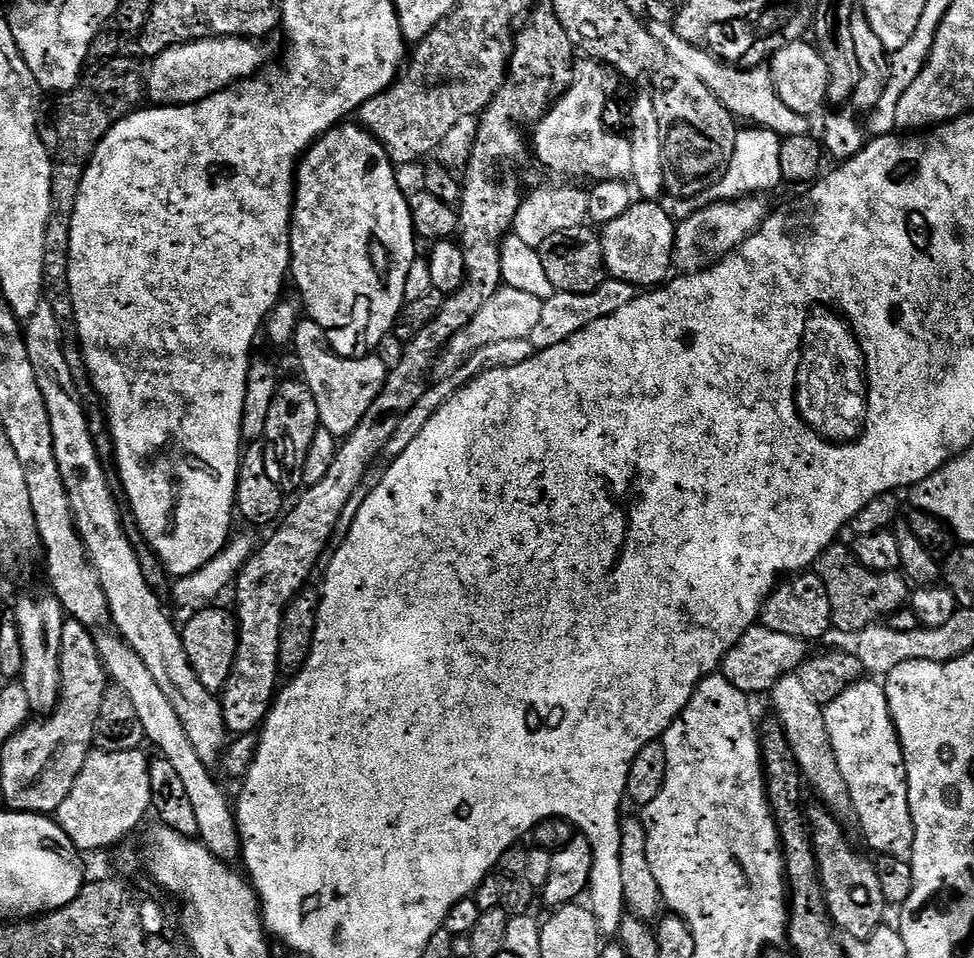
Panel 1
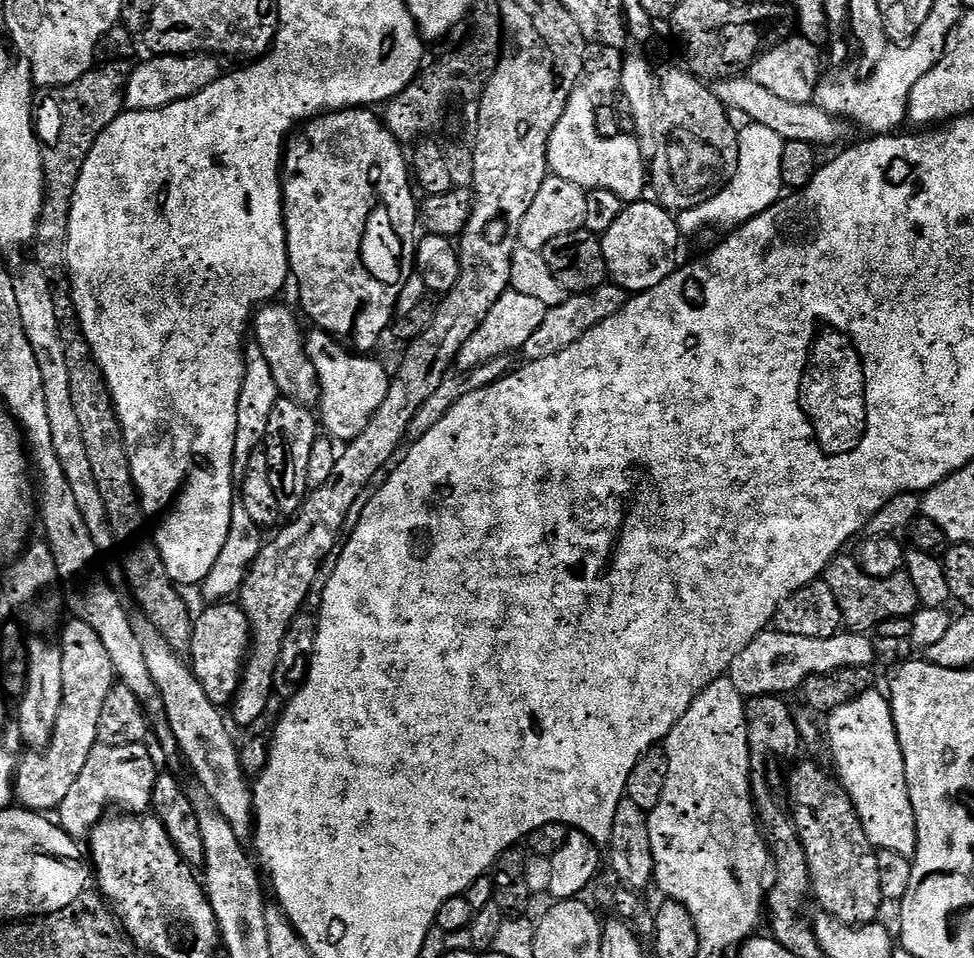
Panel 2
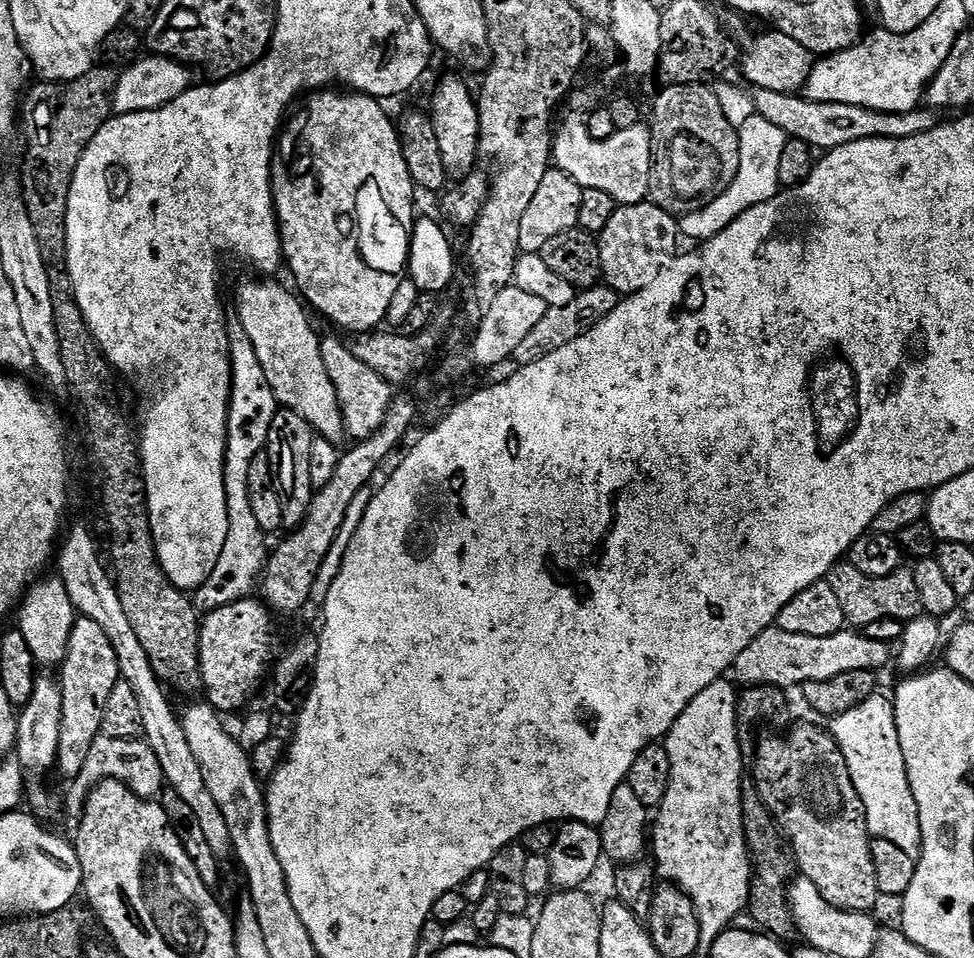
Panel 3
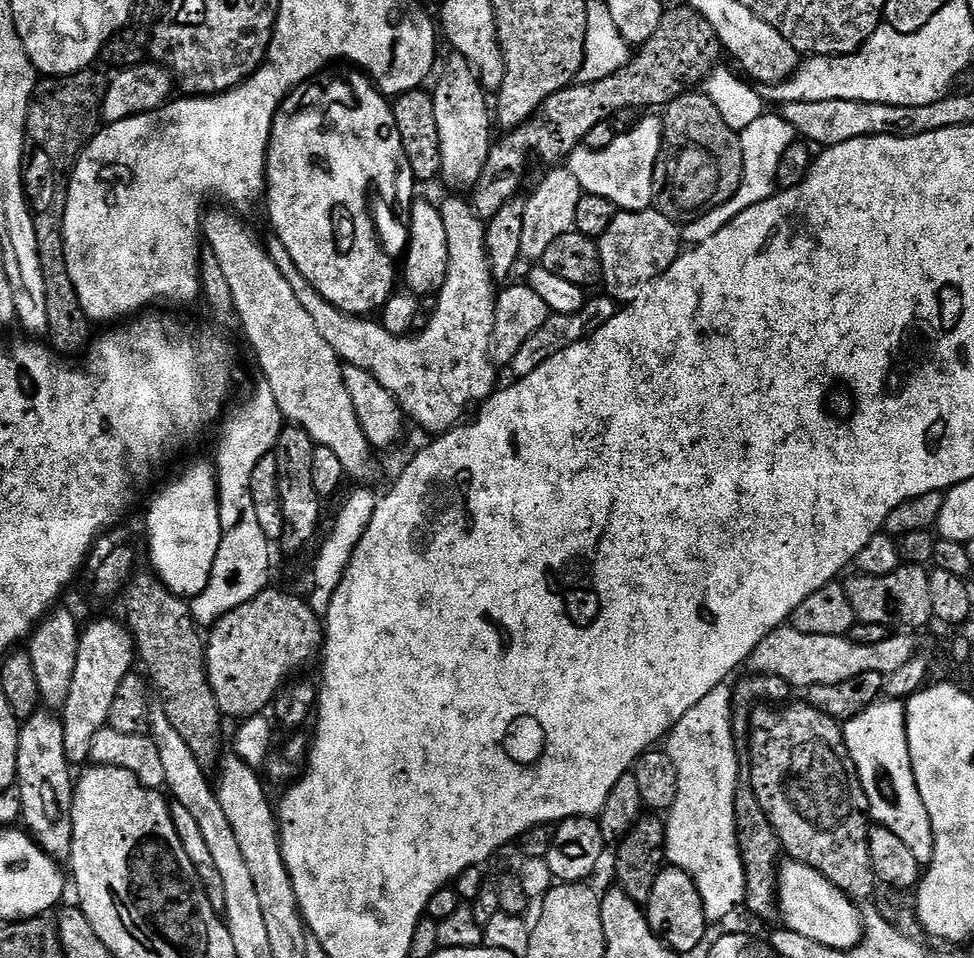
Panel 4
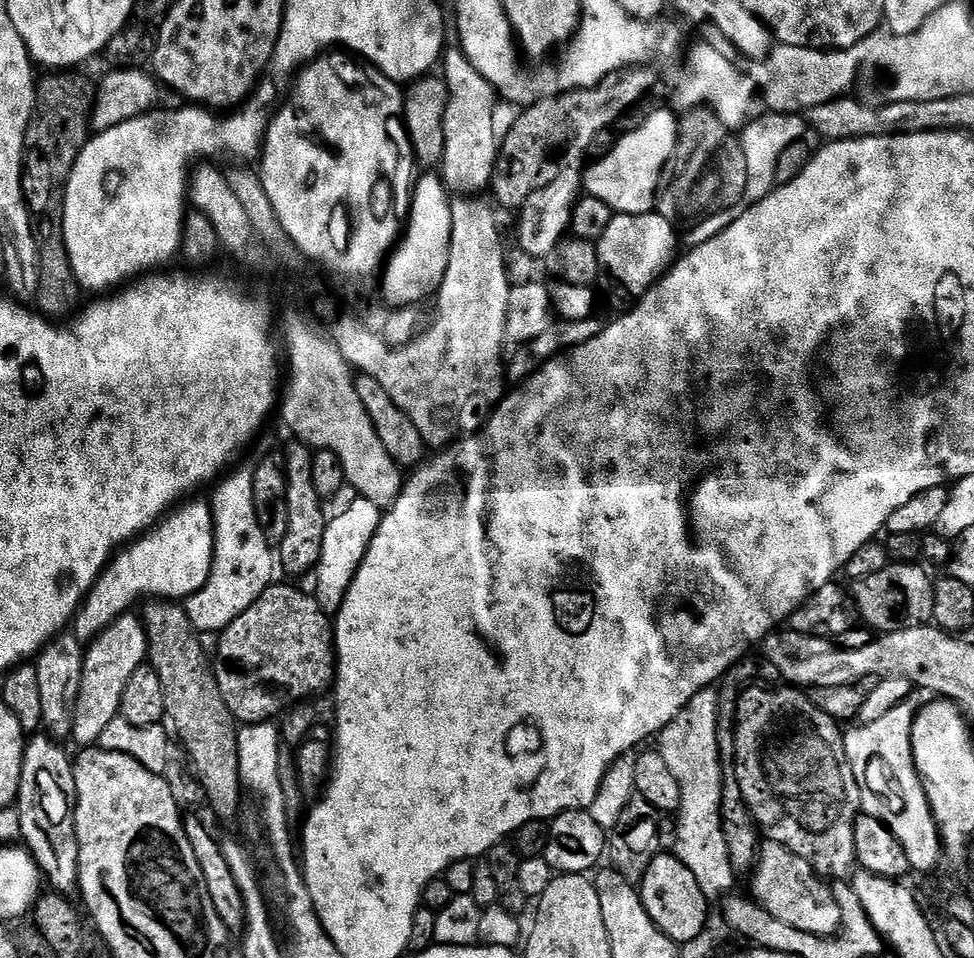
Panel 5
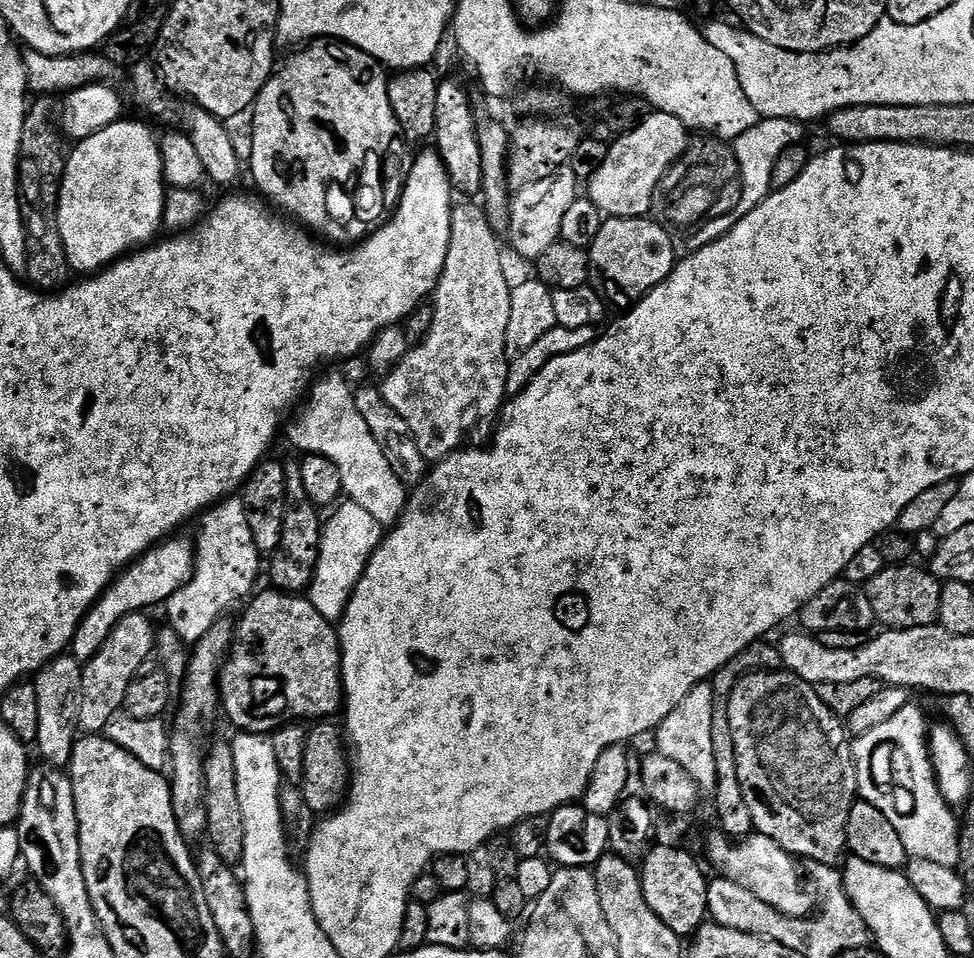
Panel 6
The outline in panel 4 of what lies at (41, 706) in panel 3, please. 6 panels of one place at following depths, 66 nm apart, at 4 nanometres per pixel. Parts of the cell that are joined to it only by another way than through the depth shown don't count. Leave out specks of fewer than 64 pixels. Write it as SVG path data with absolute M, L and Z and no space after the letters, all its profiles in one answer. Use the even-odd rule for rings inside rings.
M37 710L21 723L15 787L20 797L23 827L43 852L57 861L67 861L72 854L74 768L66 758L64 721L55 711Z

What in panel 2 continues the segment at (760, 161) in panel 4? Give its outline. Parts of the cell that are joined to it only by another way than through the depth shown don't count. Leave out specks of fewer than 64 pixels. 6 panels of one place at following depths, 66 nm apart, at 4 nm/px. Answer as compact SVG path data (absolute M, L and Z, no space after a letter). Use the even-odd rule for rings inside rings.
M751 122L746 127L739 129L737 136L739 138L739 158L734 178L714 198L677 215L677 224L683 235L688 236L688 234L708 226L737 228L781 199L784 192L781 182L784 140L780 135L775 134L774 130Z

